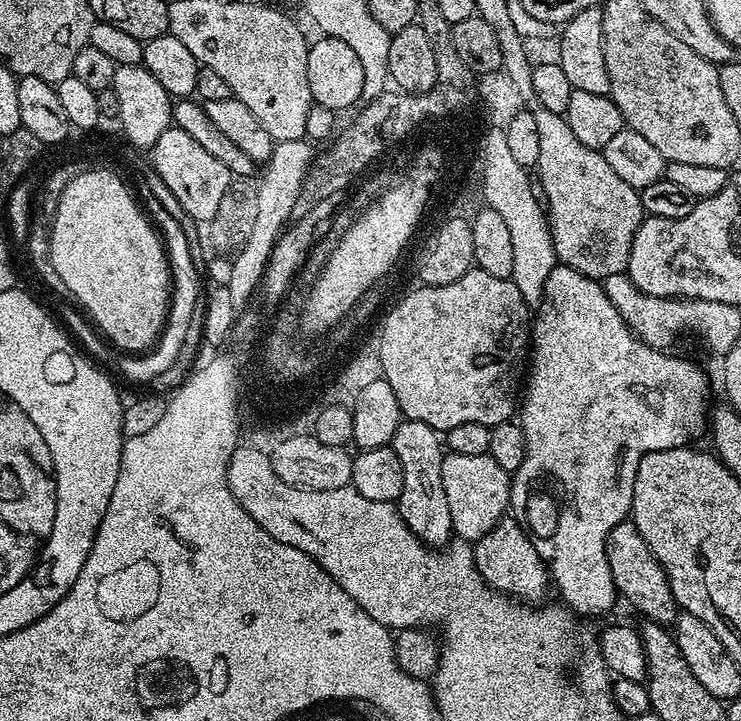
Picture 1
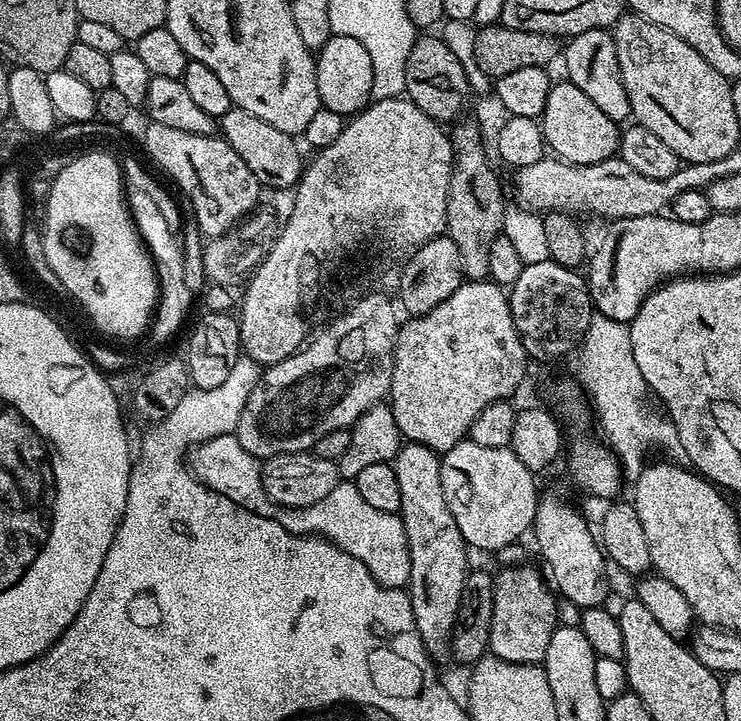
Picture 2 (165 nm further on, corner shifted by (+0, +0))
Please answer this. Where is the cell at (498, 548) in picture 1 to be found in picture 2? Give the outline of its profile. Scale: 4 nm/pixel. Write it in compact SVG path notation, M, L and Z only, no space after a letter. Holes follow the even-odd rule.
M524 564L518 565L517 568L504 568L500 573L495 573L488 639L491 655L508 664L540 664L543 661L550 636L558 627L557 597L549 581L545 577L544 580L540 577L538 569L527 568Z

